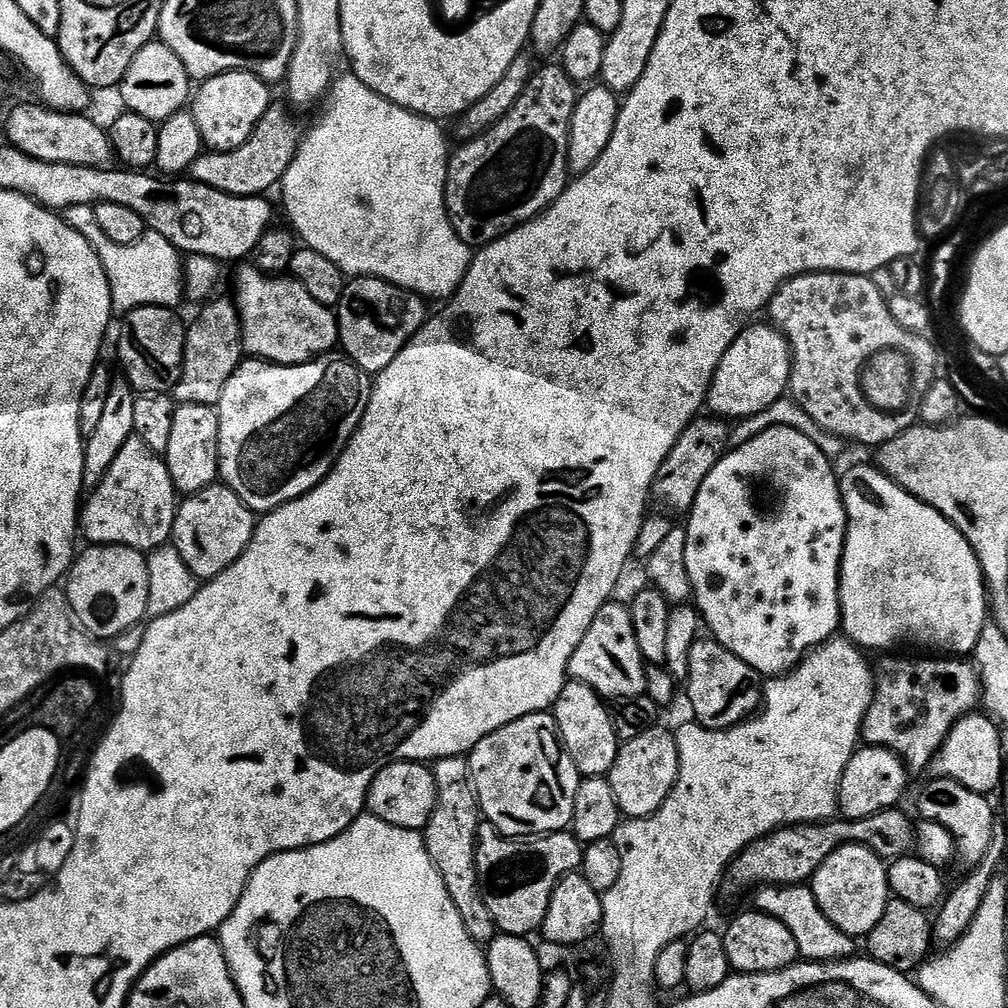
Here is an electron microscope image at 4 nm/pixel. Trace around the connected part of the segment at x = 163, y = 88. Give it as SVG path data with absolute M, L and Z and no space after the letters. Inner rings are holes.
M153 42L138 50L134 62L130 62L130 70L126 70L124 81L118 86L118 93L127 111L142 114L142 118L147 120L163 122L185 111L193 88L186 66L182 66L182 58L178 58L170 46Z

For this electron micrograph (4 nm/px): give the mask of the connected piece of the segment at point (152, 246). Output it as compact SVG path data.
M91 204L70 206L63 209L63 218L98 254L102 266L106 270L106 278L110 282L110 298L112 310L116 314L127 314L142 306L158 306L159 308L179 309L184 294L184 260L182 253L162 234L151 230L145 231L142 238L133 244L119 244L102 231L98 226L96 209Z

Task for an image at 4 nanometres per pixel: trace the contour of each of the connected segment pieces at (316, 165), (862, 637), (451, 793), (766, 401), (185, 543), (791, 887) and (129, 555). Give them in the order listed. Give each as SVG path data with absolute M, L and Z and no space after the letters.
M351 74L337 75L336 79L332 81L332 87L327 93L324 106L324 113L321 114L320 121L309 132L307 129L303 133L294 162L290 162L282 181L284 212L288 215L289 222L287 221L287 223L290 225L291 231L307 247L318 250L318 254L330 258L330 262L334 262L334 266L343 270L345 277L373 276L379 280L396 284L399 288L405 288L408 292L415 292L416 295L423 296L429 301L447 301L456 293L458 286L466 278L468 267L472 265L474 252L470 245L462 242L462 238L458 238L448 217L446 182L448 181L450 147L448 148L448 140L444 137L443 130L440 129L441 125L426 116L419 116L416 112L408 112L402 106L391 104L389 100L382 98L374 90L370 90L370 86L366 86L357 76Z
M871 463L868 464L860 464L857 468L850 469L845 476L843 473L839 477L840 493L844 499L844 509L848 519L848 529L844 539L844 557L840 563L840 622L843 635L861 649L869 650L868 648L873 648L876 652L885 651L884 653L887 653L889 650L900 650L903 644L909 644L912 648L932 648L942 651L939 653L950 656L971 655L978 644L983 628L988 623L990 604L984 575L981 572L981 564L977 555L974 554L969 540L940 511L934 510L928 503L914 498L914 494L910 494L902 486L895 484L885 472L881 472L879 468Z
M451 756L431 765L438 790L436 809L430 814L430 822L422 830L426 850L446 886L448 896L458 906L462 922L477 945L487 946L498 934L490 910L486 910L480 897L480 883L476 869L476 835L482 823L480 799L472 781L468 756Z
M753 323L738 334L738 338L726 350L722 362L708 389L706 408L713 417L728 422L748 420L754 414L774 406L774 402L785 399L793 383L792 364L794 353L787 335L771 323Z
M217 482L179 501L170 544L182 554L182 562L190 566L197 580L207 582L242 558L257 523L257 513L247 508L227 484Z
M770 884L761 887L756 894L755 911L778 918L778 922L782 922L782 926L786 926L786 930L794 934L794 942L798 942L800 956L805 961L850 960L857 955L857 941L842 930L838 930L838 926L834 926L834 922L830 922L830 918L822 914L822 906L818 906L811 887L804 884Z
M97 544L88 546L75 557L74 563L66 577L68 600L72 604L74 614L86 626L91 636L101 642L115 641L116 637L141 623L149 615L148 601L152 598L153 573L150 571L150 560L145 553L113 544Z

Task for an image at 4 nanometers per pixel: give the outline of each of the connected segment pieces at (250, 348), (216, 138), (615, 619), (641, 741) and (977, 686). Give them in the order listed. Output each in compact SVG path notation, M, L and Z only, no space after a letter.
M255 266L244 268L236 276L234 303L240 311L240 325L244 331L244 350L249 357L266 360L269 364L305 364L307 360L323 357L340 339L340 327L336 324L333 309L314 302L304 287L287 275L270 276Z
M223 72L203 81L195 89L190 100L190 111L204 139L205 149L213 152L229 152L242 146L258 126L262 114L273 103L269 85L249 72Z
M609 602L602 606L602 610L598 610L594 622L590 622L586 630L586 638L578 642L578 650L574 650L568 663L568 675L571 679L590 686L600 697L612 702L642 696L646 690L646 661L638 650L632 609L627 603L616 603Z
M664 726L646 730L638 738L630 738L621 743L614 758L614 766L608 771L606 779L618 798L618 806L625 817L649 816L654 814L666 802L670 790L675 786L680 769L676 737Z
M892 654L878 664L876 693L864 719L862 740L874 748L888 748L904 761L909 773L916 774L929 767L946 742L952 727L964 716L971 716L981 707L981 672L975 663L964 658L938 658L942 660L903 660Z

